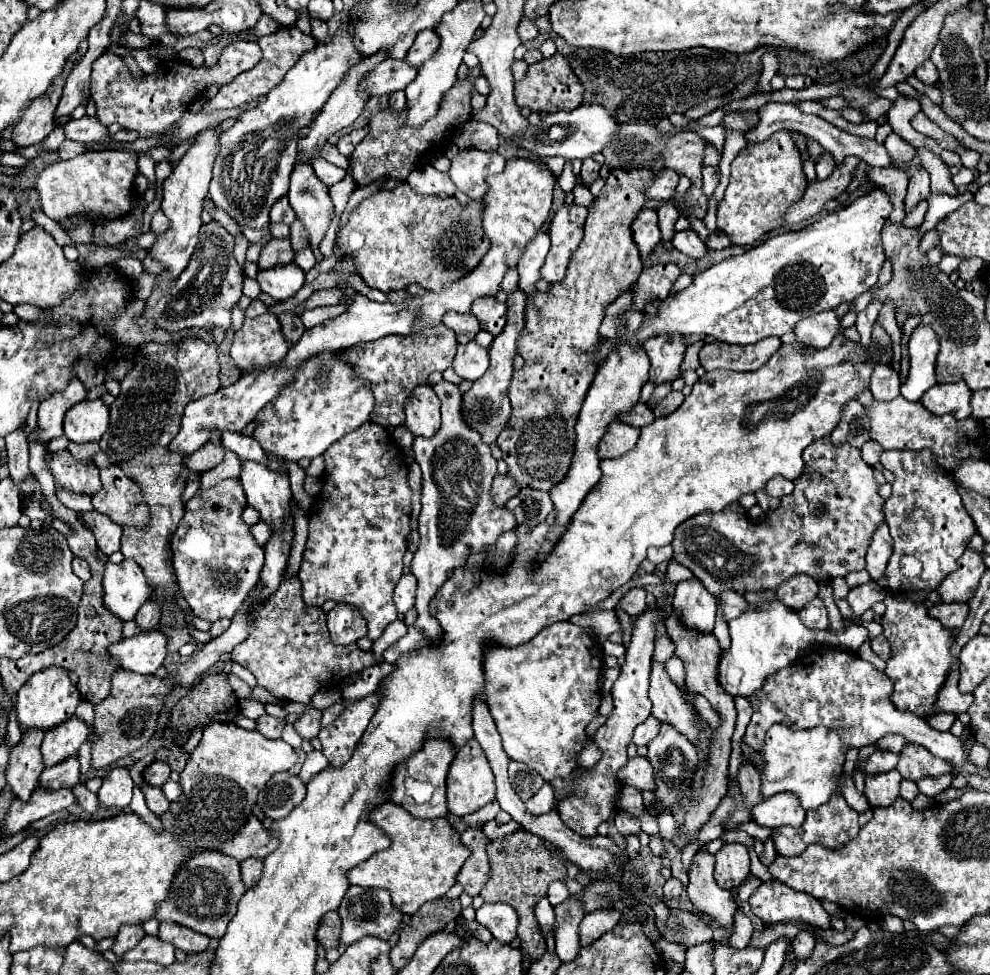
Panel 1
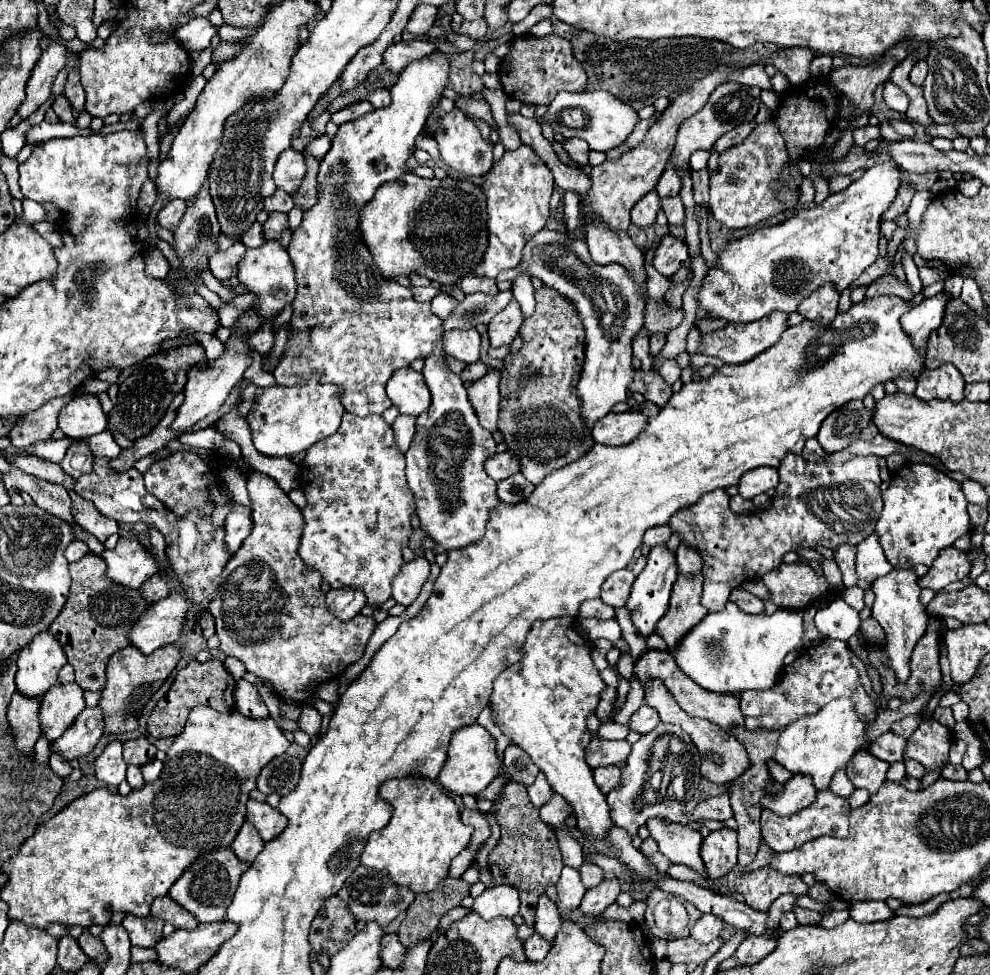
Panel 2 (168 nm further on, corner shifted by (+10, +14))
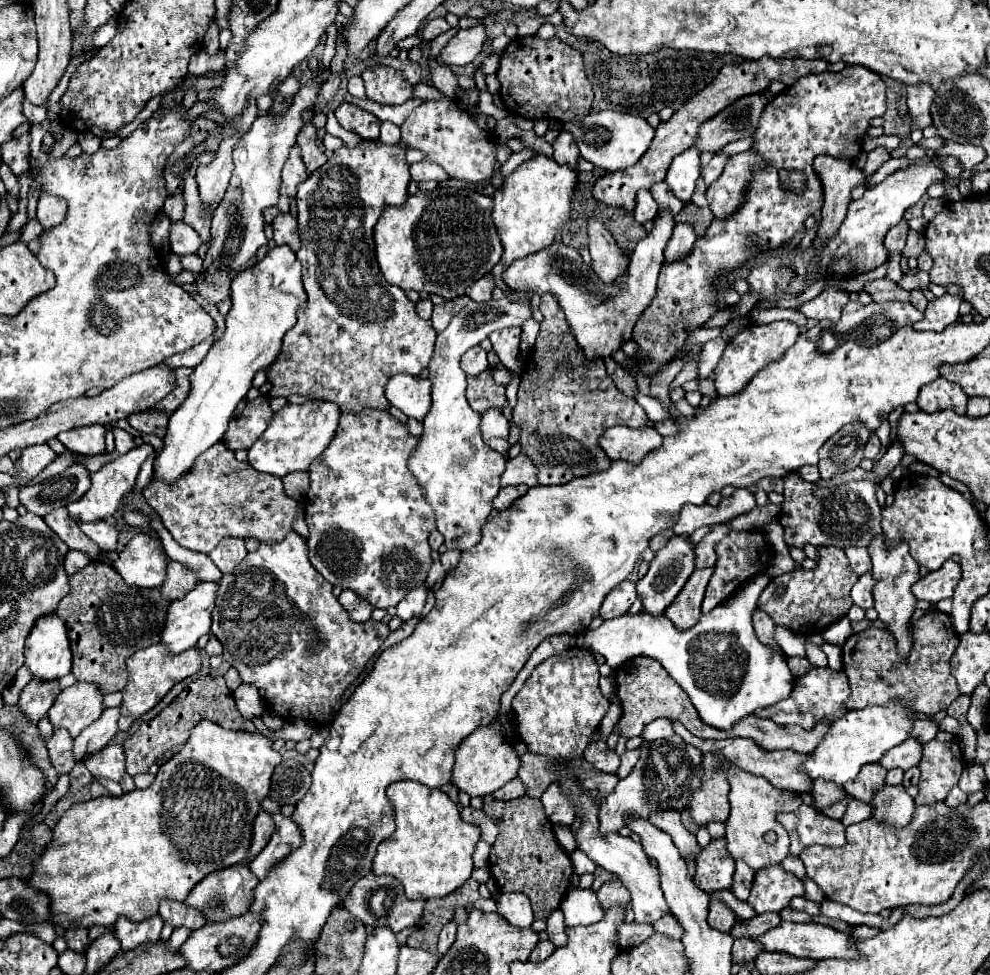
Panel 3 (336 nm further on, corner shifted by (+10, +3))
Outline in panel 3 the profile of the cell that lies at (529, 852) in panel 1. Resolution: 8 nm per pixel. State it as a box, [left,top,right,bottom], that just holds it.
[484,795,574,919]

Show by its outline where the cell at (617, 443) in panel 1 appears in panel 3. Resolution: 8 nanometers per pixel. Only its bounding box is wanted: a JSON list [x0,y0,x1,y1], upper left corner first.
[600,427,662,465]

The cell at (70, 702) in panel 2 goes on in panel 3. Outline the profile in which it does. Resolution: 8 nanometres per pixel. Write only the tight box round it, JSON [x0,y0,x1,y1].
[48,683,104,737]

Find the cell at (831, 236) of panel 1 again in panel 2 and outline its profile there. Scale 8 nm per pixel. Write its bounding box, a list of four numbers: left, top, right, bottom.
[696,160,904,324]

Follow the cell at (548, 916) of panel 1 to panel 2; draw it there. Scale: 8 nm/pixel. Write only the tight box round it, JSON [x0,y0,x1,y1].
[536,896,562,942]

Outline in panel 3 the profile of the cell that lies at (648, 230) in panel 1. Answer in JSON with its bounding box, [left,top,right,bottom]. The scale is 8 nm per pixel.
[634,189,658,223]

